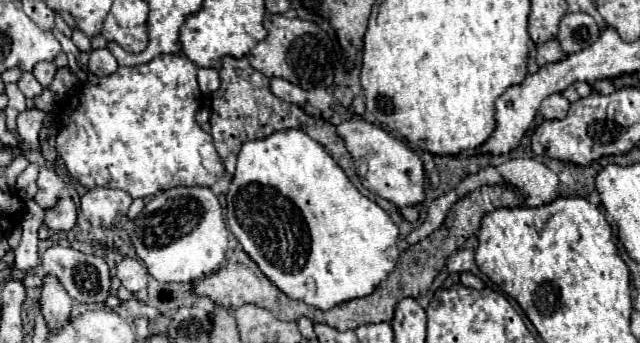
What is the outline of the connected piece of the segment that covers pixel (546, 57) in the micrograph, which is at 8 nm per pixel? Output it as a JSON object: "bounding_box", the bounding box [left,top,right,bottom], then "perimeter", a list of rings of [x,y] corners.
{"bounding_box":[536,40,566,66],"perimeter":[[[548,40],[540,46],[536,46],[536,50],[538,50],[538,58],[536,58],[538,66],[546,66],[546,64],[560,62],[566,58],[564,50],[560,50],[560,42],[556,42],[556,40]]]}

